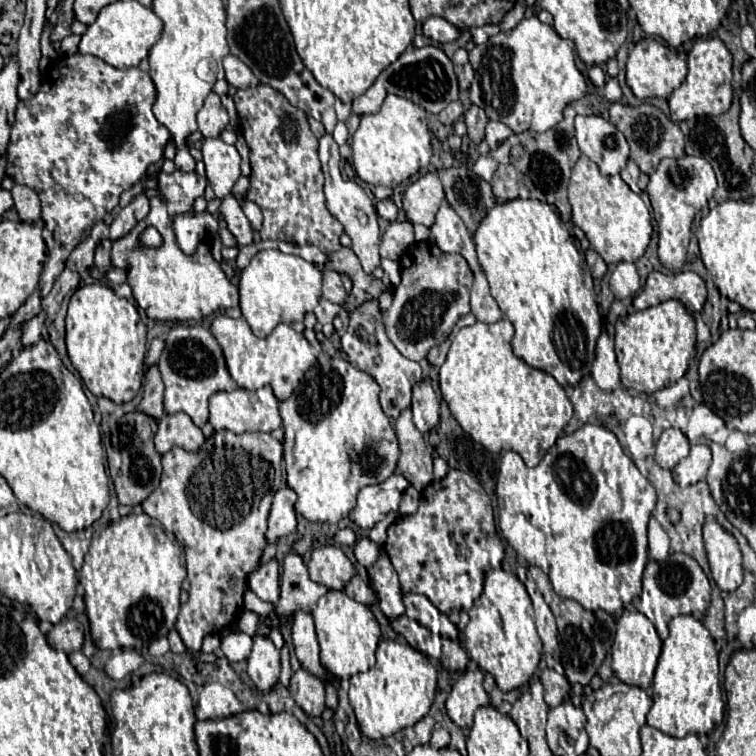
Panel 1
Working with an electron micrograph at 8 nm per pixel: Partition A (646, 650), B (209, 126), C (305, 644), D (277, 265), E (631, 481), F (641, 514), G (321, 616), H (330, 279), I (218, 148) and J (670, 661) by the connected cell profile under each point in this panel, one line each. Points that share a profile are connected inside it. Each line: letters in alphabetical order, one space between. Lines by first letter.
A
B
C
D
E F
G
H
I
J

